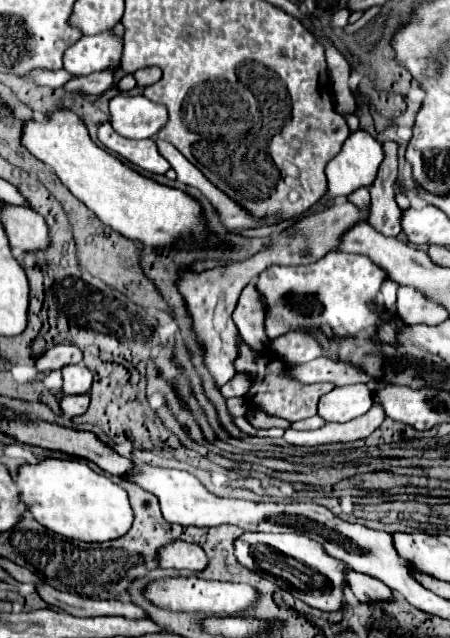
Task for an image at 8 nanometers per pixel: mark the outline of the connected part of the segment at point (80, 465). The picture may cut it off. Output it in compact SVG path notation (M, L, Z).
M48 458L40 464L26 464L20 468L18 484L24 490L24 504L30 514L46 528L60 536L82 542L108 542L124 536L134 512L124 488L110 478L96 474L84 460L56 460Z

